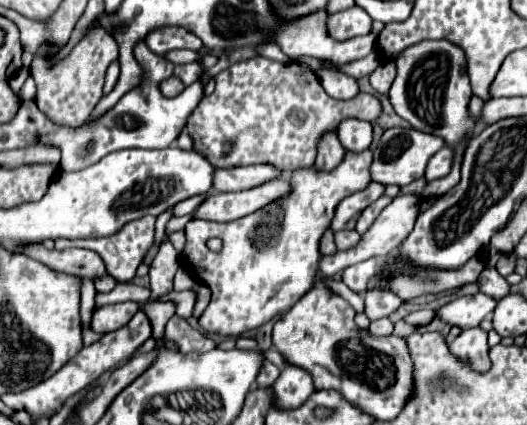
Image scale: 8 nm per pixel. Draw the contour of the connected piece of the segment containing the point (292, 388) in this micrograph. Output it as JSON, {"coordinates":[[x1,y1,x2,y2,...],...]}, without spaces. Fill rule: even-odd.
{"coordinates":[[287,365,279,379,273,383,275,391,275,405,279,409,297,409,309,395,315,391,313,389,313,379,307,371,295,365]]}

